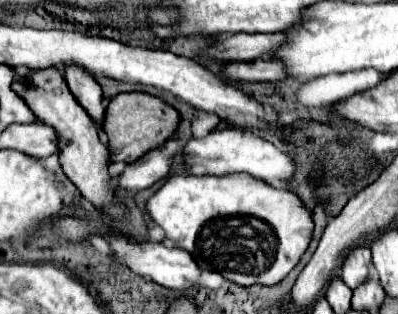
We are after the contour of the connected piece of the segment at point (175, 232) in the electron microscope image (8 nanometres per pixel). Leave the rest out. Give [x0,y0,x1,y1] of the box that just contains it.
[146,174,314,286]

